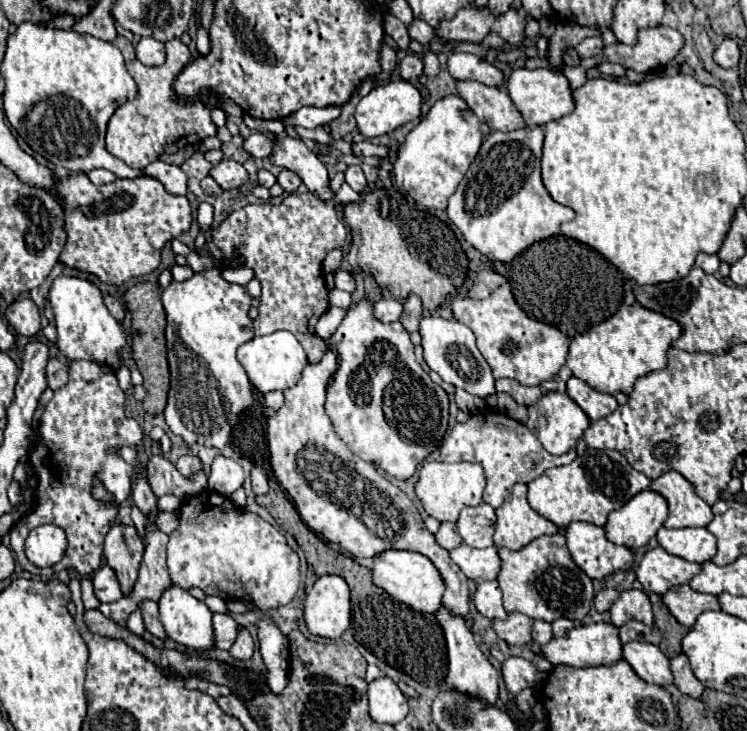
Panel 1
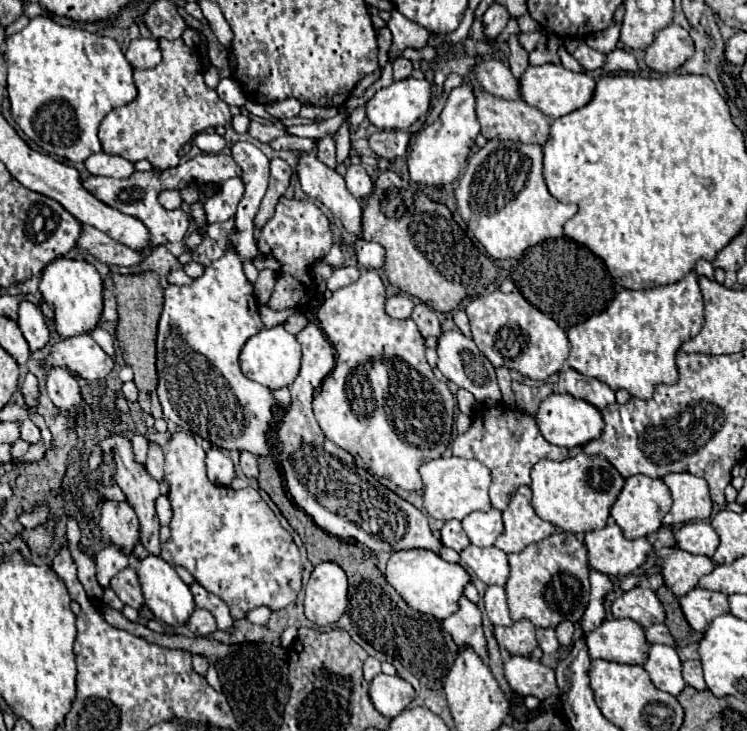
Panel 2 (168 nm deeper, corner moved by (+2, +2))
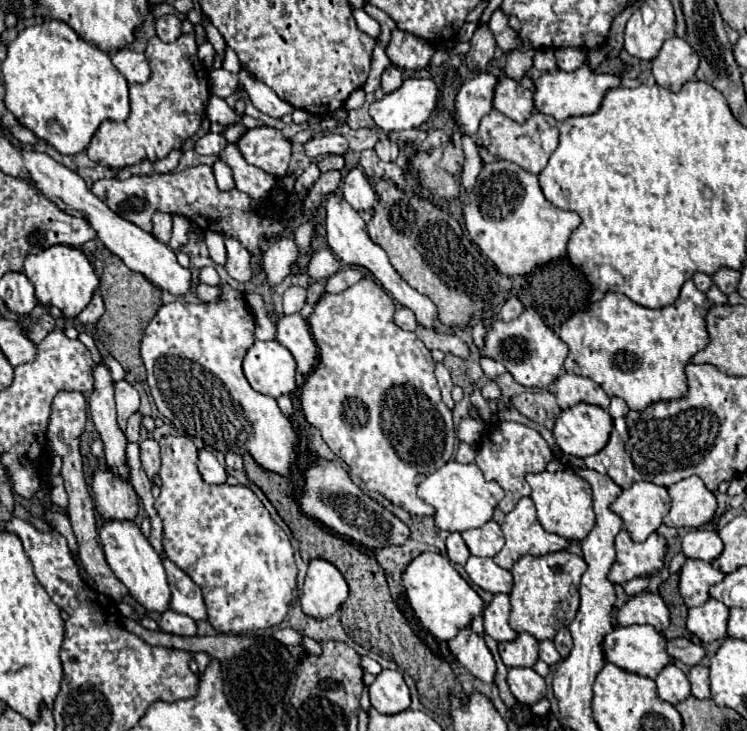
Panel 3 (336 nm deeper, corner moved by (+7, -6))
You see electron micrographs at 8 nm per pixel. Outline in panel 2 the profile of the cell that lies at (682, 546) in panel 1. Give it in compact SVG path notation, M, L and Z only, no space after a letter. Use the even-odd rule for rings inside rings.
M688 522L678 528L676 542L682 550L686 550L690 554L714 556L720 538L708 522Z

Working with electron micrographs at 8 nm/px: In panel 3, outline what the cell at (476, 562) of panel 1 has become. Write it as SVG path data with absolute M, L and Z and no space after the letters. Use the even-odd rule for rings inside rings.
M471 556L465 564L465 572L469 574L471 582L483 588L485 592L509 594L513 588L513 576L509 570L497 566L491 558L479 558Z

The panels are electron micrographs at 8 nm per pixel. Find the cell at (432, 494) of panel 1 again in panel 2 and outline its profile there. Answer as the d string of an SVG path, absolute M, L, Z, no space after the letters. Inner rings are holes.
M442 456L420 466L424 482L424 508L432 518L438 520L464 520L470 512L488 512L492 508L488 488L492 482L490 470L478 460L466 460L458 456Z

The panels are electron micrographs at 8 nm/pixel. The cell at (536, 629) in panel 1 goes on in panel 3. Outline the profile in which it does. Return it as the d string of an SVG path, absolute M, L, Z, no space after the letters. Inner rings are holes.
M543 640L543 642L539 644L539 658L541 658L543 662L547 662L549 666L553 666L553 664L557 664L557 662L561 660L561 656L559 656L559 652L555 650L555 646L553 646L551 640Z

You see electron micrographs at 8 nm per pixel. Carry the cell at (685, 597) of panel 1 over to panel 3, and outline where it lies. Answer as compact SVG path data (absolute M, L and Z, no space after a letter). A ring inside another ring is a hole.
M709 598L703 606L689 608L687 630L695 634L701 642L723 640L727 636L727 618L729 608L723 602Z

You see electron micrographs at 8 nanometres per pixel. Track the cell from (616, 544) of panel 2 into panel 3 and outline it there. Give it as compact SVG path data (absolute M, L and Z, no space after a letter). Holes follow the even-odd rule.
M625 530L615 538L617 560L609 572L613 584L625 584L637 576L649 576L663 566L667 544L659 534L651 534L645 542L633 542Z

